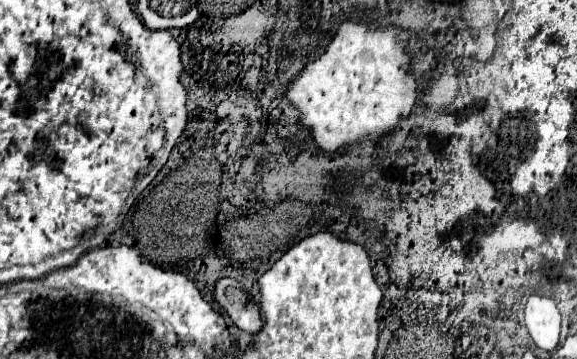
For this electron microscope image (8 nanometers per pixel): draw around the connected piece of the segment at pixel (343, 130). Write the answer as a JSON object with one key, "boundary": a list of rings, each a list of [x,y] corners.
{"boundary":[[[341,23],[341,29],[327,45],[325,55],[309,63],[303,73],[289,85],[287,99],[293,107],[301,111],[301,125],[311,129],[319,149],[337,151],[343,145],[351,145],[359,139],[379,139],[381,135],[393,131],[393,127],[411,113],[411,107],[417,97],[417,81],[409,73],[409,55],[405,51],[407,41],[413,33],[395,29],[395,27],[371,27],[367,23]]]}

